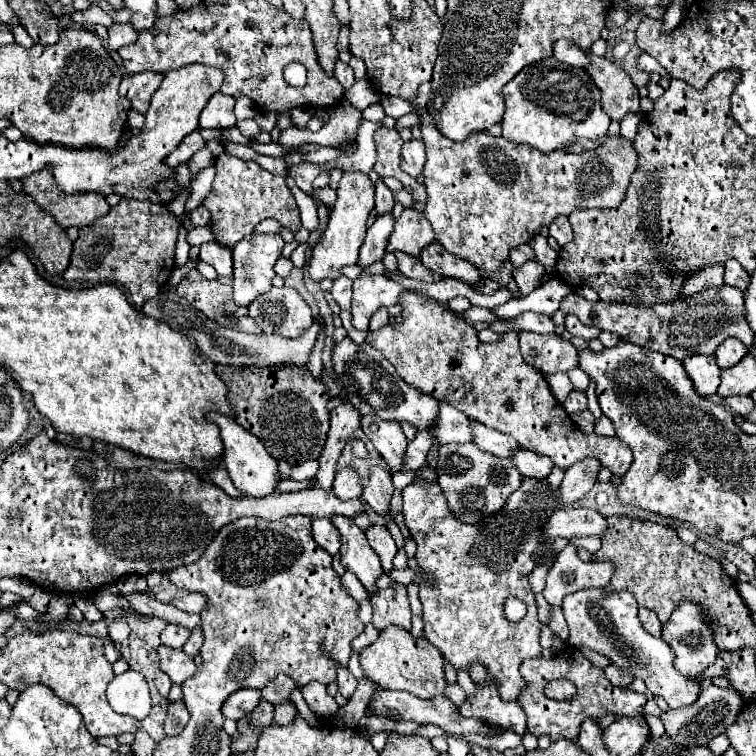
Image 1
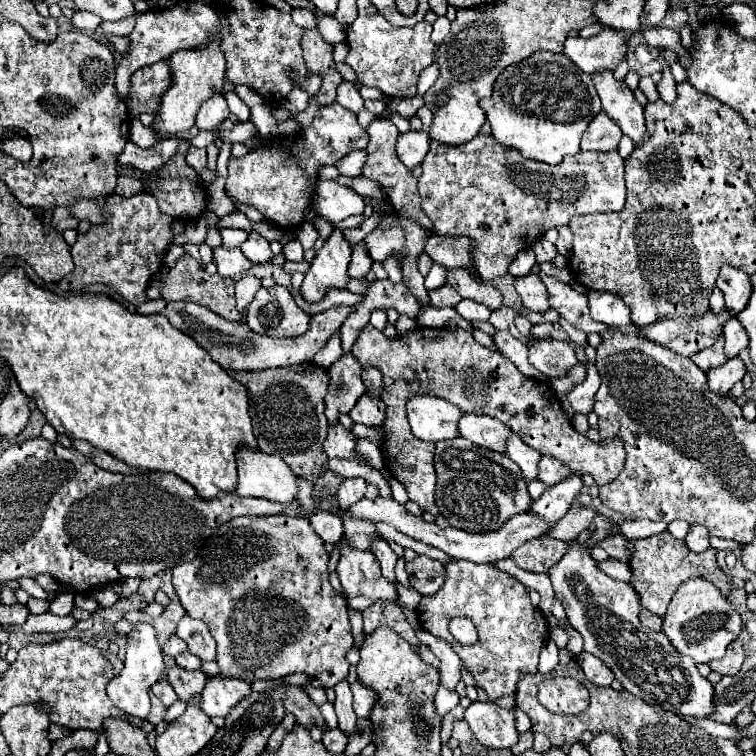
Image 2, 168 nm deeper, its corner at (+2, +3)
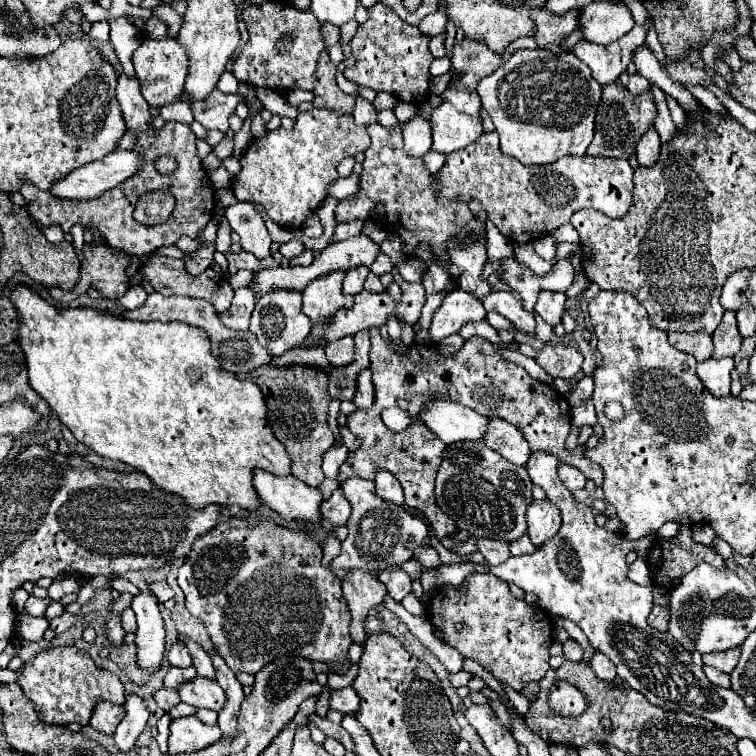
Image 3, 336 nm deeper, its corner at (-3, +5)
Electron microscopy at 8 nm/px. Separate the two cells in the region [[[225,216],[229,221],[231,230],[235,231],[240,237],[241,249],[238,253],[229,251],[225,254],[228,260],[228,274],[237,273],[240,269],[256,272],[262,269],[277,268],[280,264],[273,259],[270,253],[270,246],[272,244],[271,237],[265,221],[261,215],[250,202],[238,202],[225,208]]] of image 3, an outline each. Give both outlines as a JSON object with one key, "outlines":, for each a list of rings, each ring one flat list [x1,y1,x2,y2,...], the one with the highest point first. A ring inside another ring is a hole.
{"outlines":[[[238,202,225,208,231,230,240,237,241,247,257,259,271,256,271,237,265,221,250,202]],[[241,249,238,253,229,251,225,254,225,257,228,260,228,274,237,273,240,269,256,272,262,269,277,268,280,265,272,256,257,259,253,256,253,253,244,249]]]}

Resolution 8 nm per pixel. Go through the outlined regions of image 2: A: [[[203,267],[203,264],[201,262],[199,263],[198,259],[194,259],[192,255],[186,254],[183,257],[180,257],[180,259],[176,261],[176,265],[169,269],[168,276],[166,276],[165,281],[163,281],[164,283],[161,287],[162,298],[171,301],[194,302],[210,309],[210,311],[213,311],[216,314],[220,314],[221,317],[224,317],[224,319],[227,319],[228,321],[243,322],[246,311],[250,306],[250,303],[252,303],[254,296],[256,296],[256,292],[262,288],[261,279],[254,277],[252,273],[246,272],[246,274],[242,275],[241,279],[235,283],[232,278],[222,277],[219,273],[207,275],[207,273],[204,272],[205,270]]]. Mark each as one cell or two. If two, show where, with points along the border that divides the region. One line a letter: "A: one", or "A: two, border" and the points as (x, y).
A: two, border (235, 283), (234, 304), (243, 317)

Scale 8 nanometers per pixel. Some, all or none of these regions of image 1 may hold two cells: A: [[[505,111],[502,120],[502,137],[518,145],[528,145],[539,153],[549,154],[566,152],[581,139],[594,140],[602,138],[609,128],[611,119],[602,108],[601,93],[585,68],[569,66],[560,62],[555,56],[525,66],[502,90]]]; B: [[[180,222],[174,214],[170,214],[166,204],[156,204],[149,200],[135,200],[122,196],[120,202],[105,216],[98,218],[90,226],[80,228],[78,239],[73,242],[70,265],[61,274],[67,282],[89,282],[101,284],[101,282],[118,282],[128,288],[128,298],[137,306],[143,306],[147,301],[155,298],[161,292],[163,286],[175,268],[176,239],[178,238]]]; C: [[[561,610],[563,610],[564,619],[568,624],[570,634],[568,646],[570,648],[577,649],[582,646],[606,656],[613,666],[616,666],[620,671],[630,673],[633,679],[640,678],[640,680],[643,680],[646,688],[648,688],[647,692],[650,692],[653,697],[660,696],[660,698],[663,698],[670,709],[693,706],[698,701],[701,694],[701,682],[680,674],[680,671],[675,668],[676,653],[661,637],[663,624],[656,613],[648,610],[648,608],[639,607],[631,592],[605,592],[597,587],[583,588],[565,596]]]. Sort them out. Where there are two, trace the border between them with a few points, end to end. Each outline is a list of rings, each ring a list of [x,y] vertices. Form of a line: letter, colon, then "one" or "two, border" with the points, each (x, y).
A: one
B: one
C: two, border (639, 607), (637, 609), (637, 617), (641, 625), (654, 636), (660, 637)

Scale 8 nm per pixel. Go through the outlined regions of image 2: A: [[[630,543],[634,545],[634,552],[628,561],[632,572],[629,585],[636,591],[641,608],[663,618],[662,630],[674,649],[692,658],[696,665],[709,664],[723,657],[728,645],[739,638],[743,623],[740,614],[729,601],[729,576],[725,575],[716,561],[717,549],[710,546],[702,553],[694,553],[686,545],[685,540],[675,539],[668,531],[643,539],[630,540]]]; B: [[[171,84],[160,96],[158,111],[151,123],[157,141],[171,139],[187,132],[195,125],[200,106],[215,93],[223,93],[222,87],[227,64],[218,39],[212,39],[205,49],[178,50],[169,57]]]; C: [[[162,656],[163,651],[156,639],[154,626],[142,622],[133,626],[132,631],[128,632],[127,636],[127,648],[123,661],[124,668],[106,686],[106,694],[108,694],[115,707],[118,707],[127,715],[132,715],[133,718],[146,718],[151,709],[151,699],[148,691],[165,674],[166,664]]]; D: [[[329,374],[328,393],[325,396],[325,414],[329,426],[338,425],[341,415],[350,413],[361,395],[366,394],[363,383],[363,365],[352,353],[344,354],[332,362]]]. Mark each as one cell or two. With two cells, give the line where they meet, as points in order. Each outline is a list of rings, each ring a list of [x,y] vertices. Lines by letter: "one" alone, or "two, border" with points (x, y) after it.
A: two, border (728, 599), (704, 578), (690, 578), (670, 597), (663, 617)
B: one
C: one
D: one

